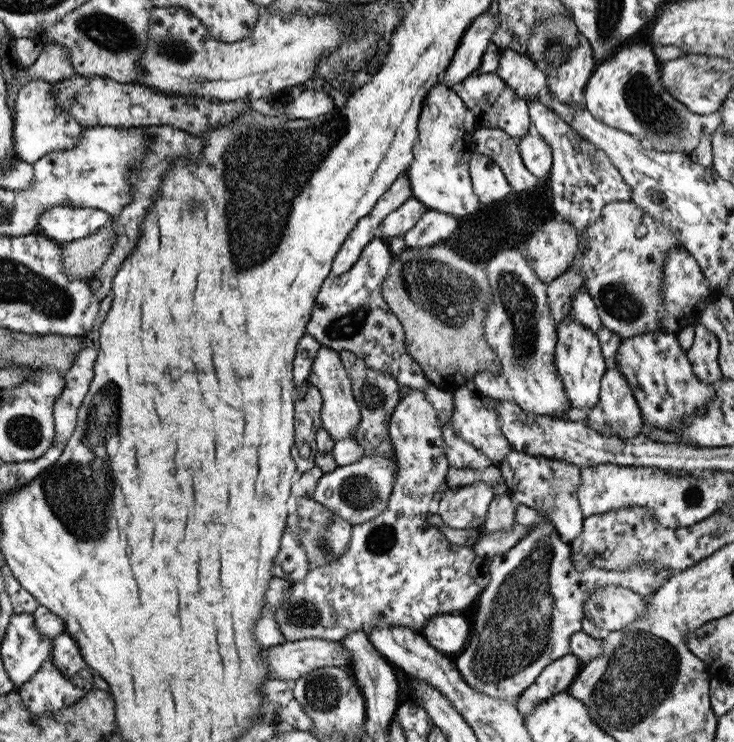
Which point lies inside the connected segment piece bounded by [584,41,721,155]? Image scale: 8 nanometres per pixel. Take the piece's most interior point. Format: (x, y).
(625, 91)

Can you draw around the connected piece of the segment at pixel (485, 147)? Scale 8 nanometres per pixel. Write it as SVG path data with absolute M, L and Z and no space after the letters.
M479 127L473 137L475 150L496 161L514 191L538 187L538 178L524 167L519 146L509 134L499 128Z

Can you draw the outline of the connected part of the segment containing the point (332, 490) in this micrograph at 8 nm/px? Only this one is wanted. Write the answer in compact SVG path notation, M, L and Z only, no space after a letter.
M367 453L358 461L337 466L332 472L324 473L317 482L313 497L316 502L323 504L352 526L370 523L386 510L396 476L397 461L390 457L378 457Z

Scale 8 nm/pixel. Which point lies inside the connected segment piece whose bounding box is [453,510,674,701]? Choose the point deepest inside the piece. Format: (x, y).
(522, 621)

